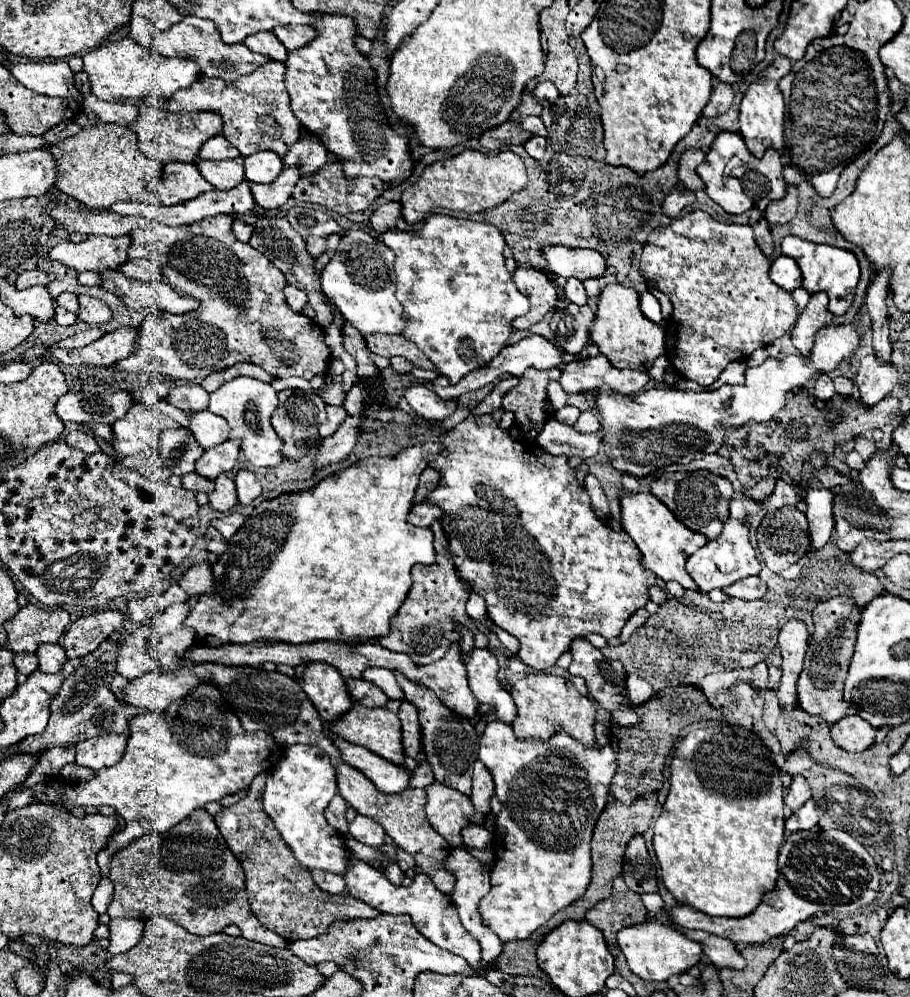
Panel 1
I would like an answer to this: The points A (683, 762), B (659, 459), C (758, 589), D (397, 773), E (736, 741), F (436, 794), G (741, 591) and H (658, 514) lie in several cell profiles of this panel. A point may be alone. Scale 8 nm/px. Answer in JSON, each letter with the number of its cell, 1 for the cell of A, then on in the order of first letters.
{"A":1,"B":2,"C":3,"D":4,"E":1,"F":5,"G":3,"H":6}

